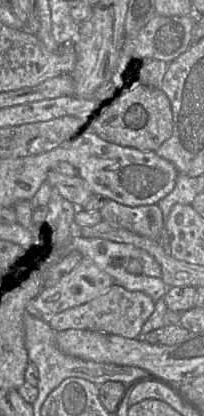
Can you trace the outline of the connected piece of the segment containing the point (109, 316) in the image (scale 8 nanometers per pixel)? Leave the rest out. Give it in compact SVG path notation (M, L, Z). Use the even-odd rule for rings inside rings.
M112 284L106 293L80 306L56 314L49 320L48 324L55 332L79 329L135 339L140 337L144 323L154 311L154 305L155 302L148 295L138 291L129 291L117 284Z

